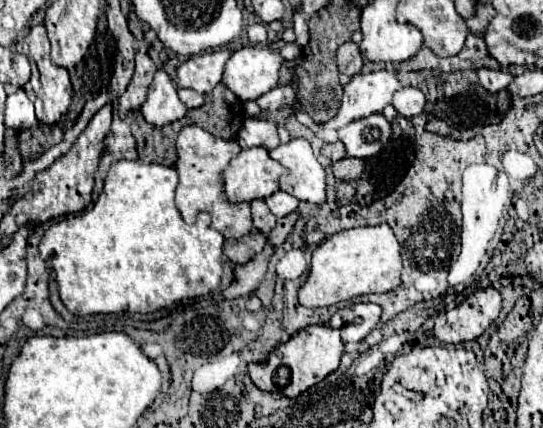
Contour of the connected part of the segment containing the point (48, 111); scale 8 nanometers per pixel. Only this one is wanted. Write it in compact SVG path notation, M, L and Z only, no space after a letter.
M42 24L32 26L30 32L26 34L26 38L16 43L16 50L18 53L26 54L30 62L32 76L23 88L25 91L29 91L37 119L44 124L56 124L60 120L60 116L66 114L66 110L70 106L72 86L70 86L68 70L54 66L50 62L50 42L46 36L46 28Z

